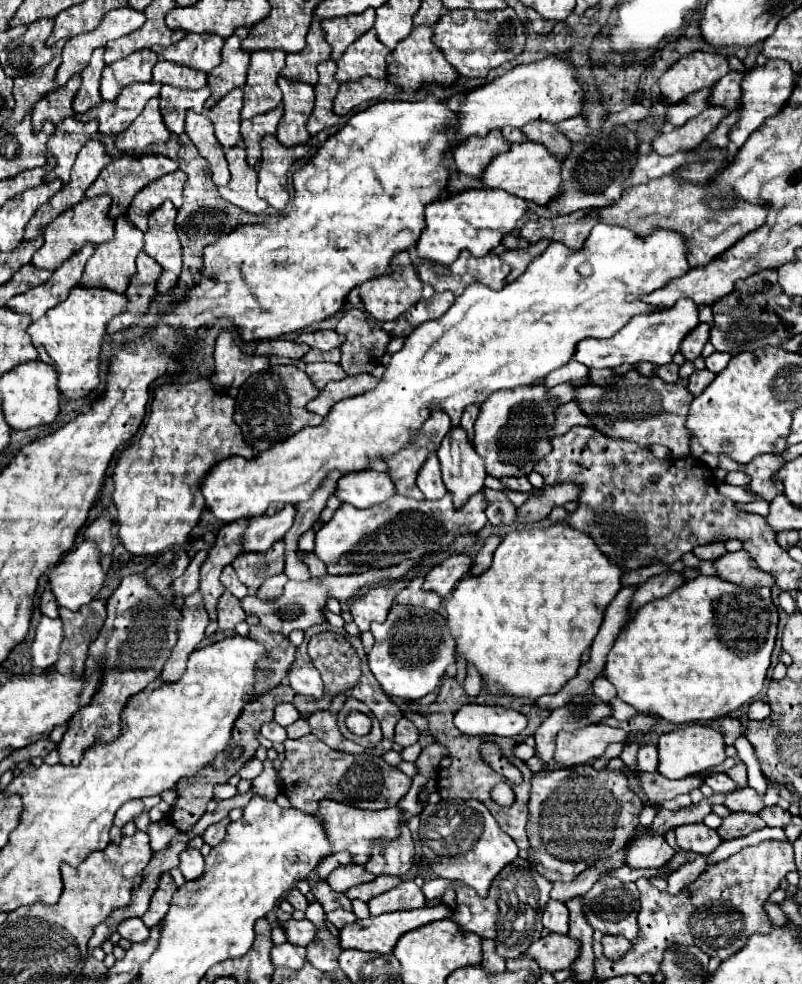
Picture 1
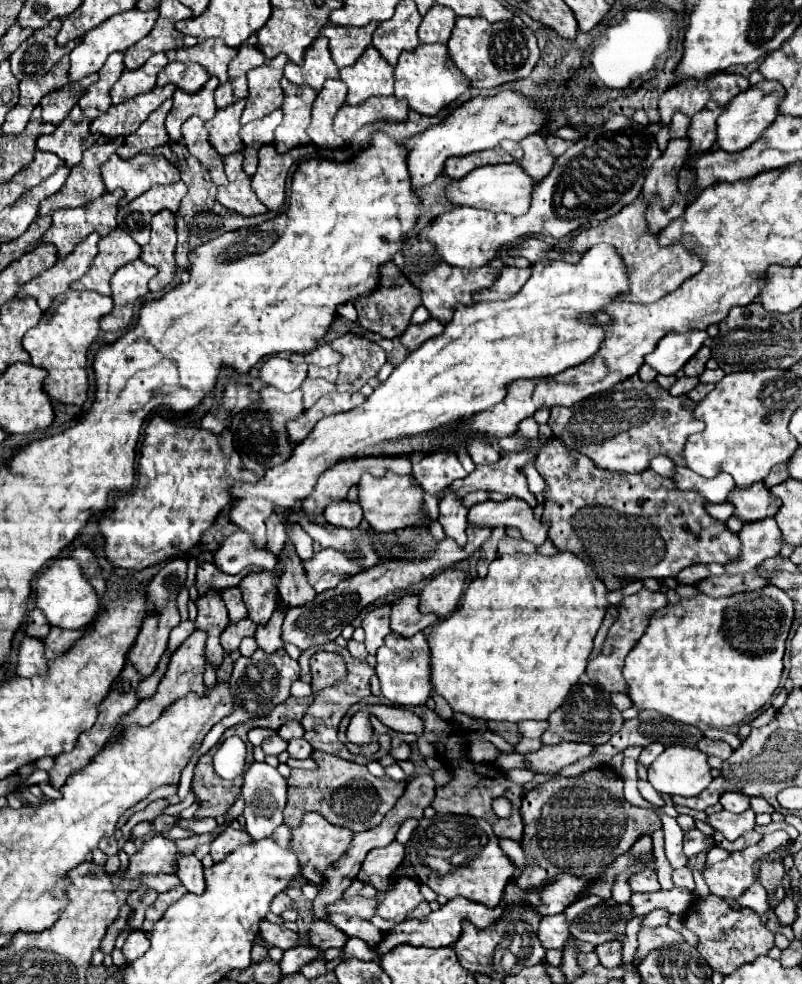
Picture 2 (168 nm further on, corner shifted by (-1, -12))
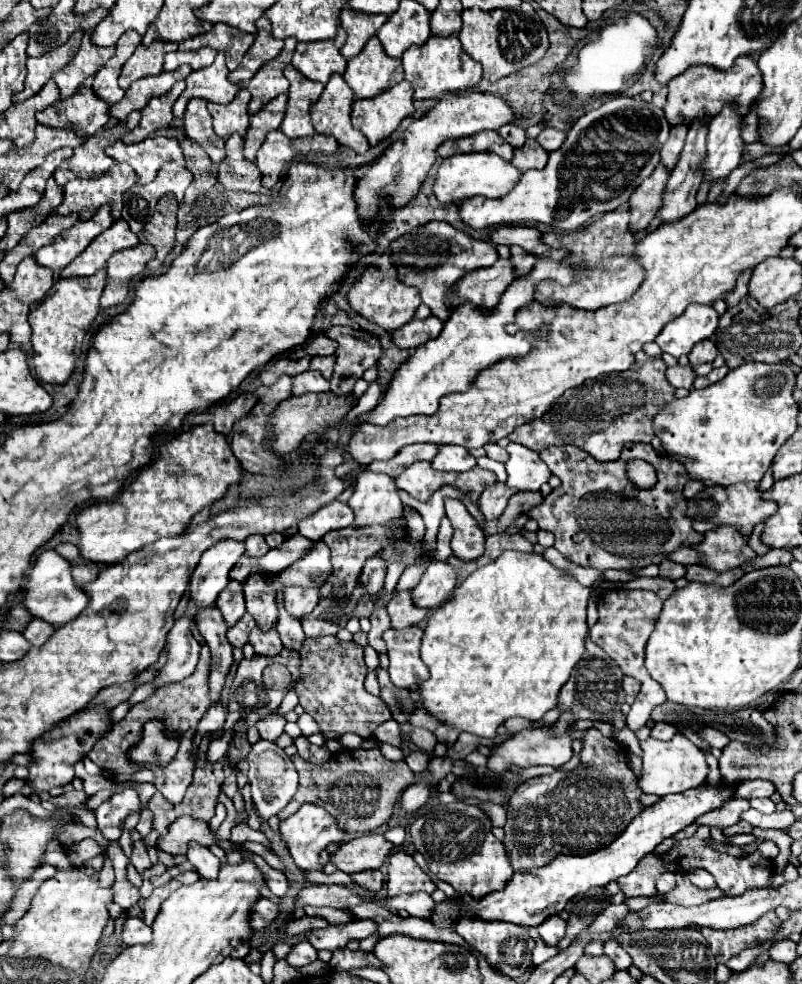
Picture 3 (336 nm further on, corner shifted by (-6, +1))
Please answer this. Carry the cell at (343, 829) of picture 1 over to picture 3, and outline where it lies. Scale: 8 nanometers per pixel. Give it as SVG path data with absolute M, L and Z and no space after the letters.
M303 804L293 816L289 816L287 820L283 820L279 824L279 830L281 830L281 836L289 848L295 864L303 870L323 870L323 866L319 862L319 852L323 852L327 848L327 844L331 844L331 842L341 844L347 838L345 830L339 828L337 818L329 816L329 812L317 804Z

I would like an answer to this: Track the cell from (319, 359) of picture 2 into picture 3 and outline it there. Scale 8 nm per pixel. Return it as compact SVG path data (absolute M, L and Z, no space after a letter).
M317 334L307 346L307 352L317 356L329 356L329 354L335 354L335 350L337 350L337 342L331 340L327 334Z

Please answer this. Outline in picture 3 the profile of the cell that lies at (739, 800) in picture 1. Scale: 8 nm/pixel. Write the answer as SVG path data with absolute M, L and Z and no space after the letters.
M729 798L723 802L721 808L711 810L707 814L703 814L697 822L705 824L705 826L719 826L719 828L727 828L731 824L737 824L741 814L749 810L749 800L739 800L739 798Z

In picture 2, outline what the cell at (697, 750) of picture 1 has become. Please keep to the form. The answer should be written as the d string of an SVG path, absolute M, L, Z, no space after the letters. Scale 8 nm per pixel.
M672 745L648 767L648 781L668 797L700 795L712 781L708 755L694 747Z

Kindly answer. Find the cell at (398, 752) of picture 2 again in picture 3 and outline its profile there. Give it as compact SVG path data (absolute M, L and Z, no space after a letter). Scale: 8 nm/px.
M387 720L383 722L375 732L373 736L379 740L379 742L387 742L391 746L401 746L403 744L403 738L401 738L401 728L395 720Z

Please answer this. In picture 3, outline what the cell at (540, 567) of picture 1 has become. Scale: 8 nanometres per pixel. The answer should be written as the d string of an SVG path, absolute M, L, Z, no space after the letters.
M507 550L503 552L495 562L477 568L469 578L465 578L453 592L451 600L445 602L443 606L431 610L429 618L427 618L427 626L425 626L425 634L423 634L423 642L421 642L421 660L425 662L425 666L431 672L431 678L427 682L423 682L421 688L421 698L423 698L423 706L435 714L439 720L455 726L457 730L463 732L471 732L483 738L493 738L495 736L495 728L505 722L511 716L523 716L527 720L541 720L541 716L555 708L557 704L557 694L561 690L561 686L569 680L571 670L575 668L575 664L583 658L585 654L585 638L589 632L589 626L585 622L585 608L587 608L587 600L591 596L591 590L587 586L581 586L577 582L577 578L569 572L569 570L561 570L557 566L553 566L549 560L545 560L543 554L537 552L517 552L517 550Z

